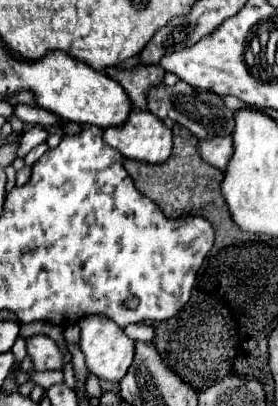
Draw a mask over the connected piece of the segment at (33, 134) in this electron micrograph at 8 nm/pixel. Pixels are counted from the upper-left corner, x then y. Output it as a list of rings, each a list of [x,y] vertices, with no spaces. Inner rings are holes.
[[[38,126],[28,128],[28,130],[22,134],[20,142],[18,142],[18,156],[24,158],[34,146],[38,146],[40,142],[44,142],[46,136],[48,136],[48,132],[46,132],[44,128],[38,128]]]

